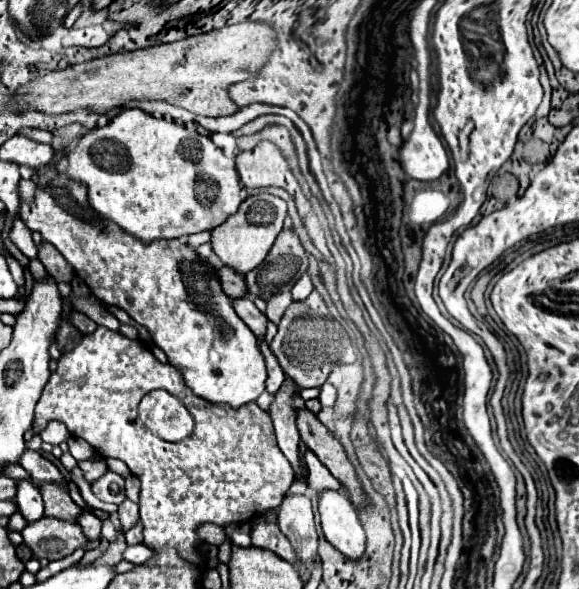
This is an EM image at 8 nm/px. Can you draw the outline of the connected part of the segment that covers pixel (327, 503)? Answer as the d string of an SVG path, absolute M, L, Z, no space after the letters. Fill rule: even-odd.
M321 490L319 514L327 542L349 558L361 558L365 552L365 532L355 506L335 490Z

